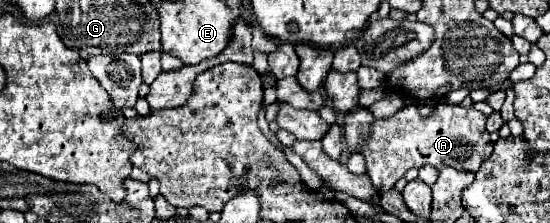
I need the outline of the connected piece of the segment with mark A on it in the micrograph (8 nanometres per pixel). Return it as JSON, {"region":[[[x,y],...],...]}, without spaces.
{"region":[[[437,102],[427,118],[417,112],[417,106],[405,106],[393,116],[375,118],[369,138],[357,148],[357,152],[365,156],[367,176],[373,180],[373,186],[385,192],[391,190],[409,168],[421,168],[425,164],[435,166],[437,170],[451,166],[463,172],[477,172],[491,156],[493,142],[485,130],[485,114],[475,108]]]}

